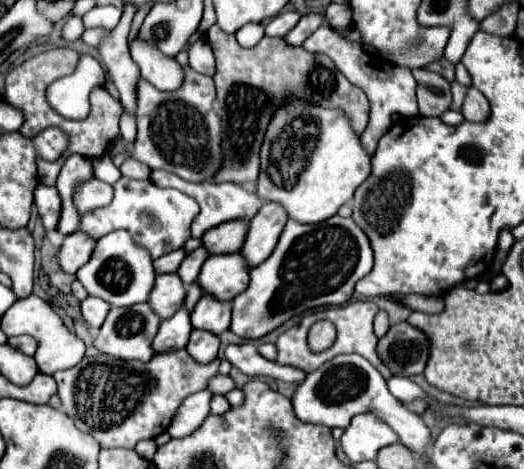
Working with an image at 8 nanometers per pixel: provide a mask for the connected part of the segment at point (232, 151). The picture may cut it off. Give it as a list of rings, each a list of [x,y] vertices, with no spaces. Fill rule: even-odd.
[[[212,25],[206,33],[206,39],[214,51],[216,57],[216,73],[214,73],[214,85],[216,85],[216,95],[220,103],[220,119],[222,119],[222,167],[220,171],[212,177],[214,183],[230,181],[230,183],[246,183],[246,181],[256,181],[258,179],[258,169],[260,169],[260,147],[264,141],[264,131],[268,129],[274,113],[286,105],[292,99],[306,101],[310,105],[320,105],[320,107],[332,107],[332,109],[342,109],[344,115],[350,121],[350,127],[354,129],[356,135],[360,135],[366,129],[368,123],[368,99],[366,95],[358,89],[352,87],[336,67],[332,67],[332,61],[324,55],[312,55],[300,47],[288,47],[284,39],[280,37],[264,37],[256,47],[252,49],[242,49],[234,35],[224,35],[218,25]]]

